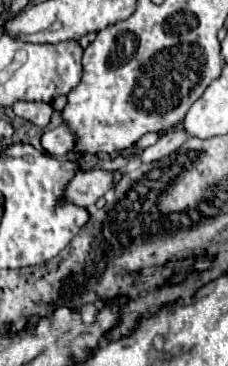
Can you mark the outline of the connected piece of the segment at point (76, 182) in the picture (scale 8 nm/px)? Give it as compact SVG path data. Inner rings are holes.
M88 169L80 171L68 185L68 201L76 205L90 207L94 205L106 191L116 183L116 171L104 171L104 169Z

